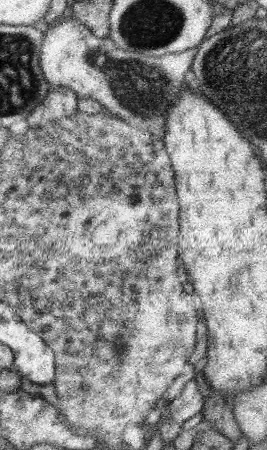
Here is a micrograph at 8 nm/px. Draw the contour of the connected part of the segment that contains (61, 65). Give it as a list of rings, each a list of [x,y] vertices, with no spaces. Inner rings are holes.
[[[72,17],[55,20],[42,36],[40,66],[47,84],[61,85],[70,88],[78,97],[99,101],[103,108],[127,124],[143,130],[149,128],[160,135],[166,130],[167,110],[179,99],[185,86],[183,76],[199,50],[195,47],[163,56],[125,52],[107,38],[95,37],[86,25]]]

